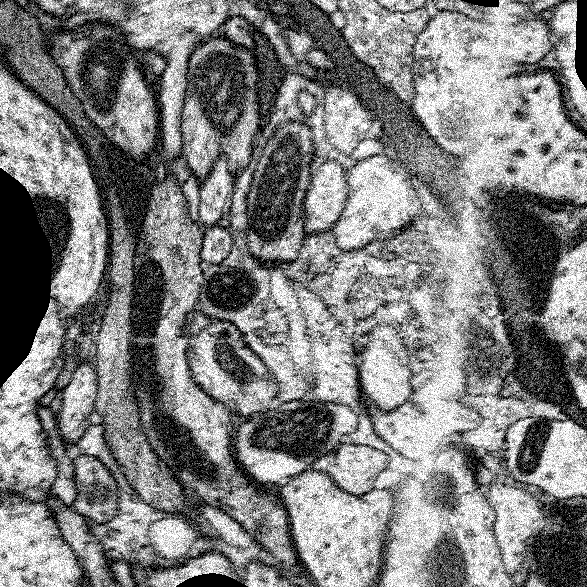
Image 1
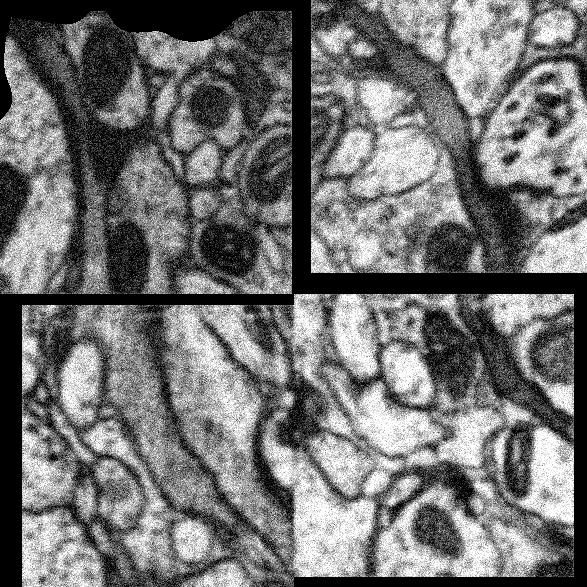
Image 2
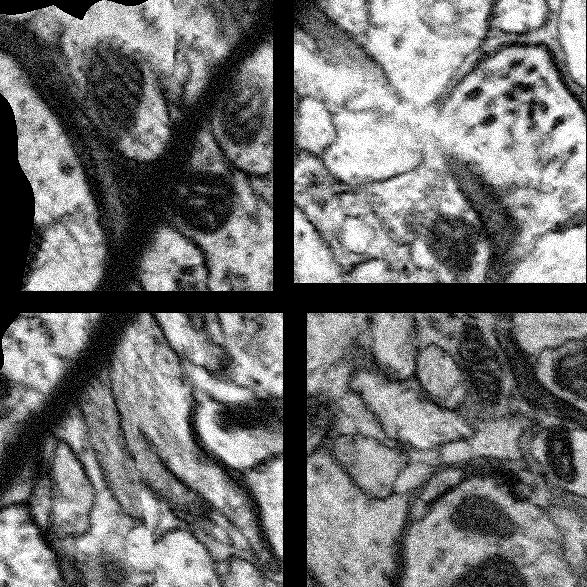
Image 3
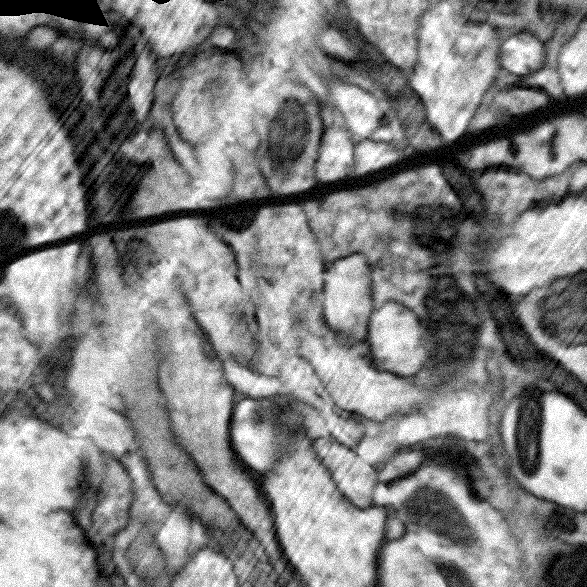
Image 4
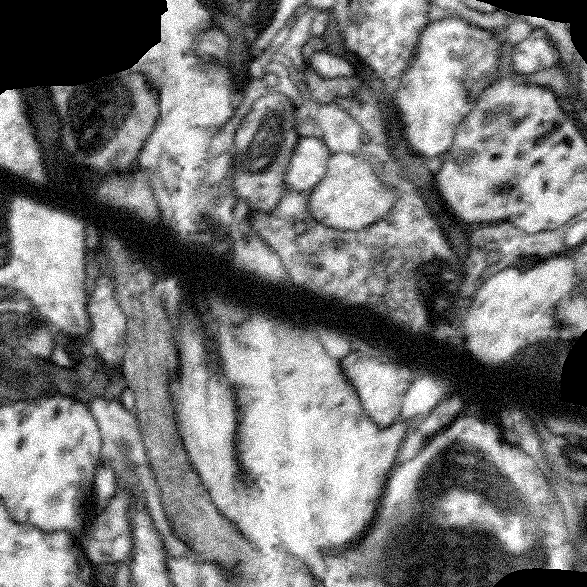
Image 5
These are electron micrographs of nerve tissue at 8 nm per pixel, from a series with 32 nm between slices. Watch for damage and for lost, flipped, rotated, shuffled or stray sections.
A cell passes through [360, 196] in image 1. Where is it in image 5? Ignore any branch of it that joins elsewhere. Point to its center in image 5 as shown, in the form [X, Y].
[350, 196]

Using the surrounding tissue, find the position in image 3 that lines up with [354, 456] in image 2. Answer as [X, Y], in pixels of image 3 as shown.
[387, 456]

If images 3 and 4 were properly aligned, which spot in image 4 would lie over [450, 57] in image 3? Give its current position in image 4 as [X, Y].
[471, 94]

